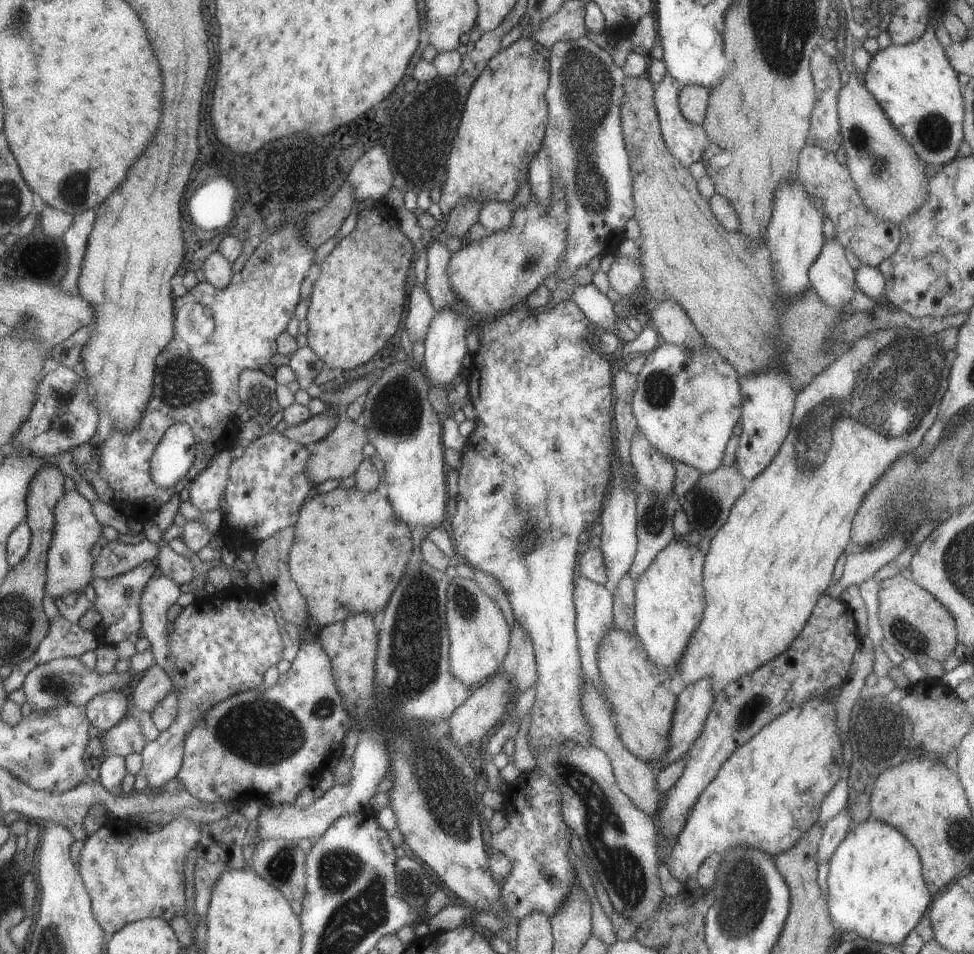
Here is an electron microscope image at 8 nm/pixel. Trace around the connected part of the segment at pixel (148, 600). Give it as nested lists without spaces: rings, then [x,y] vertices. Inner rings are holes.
[[[163,573],[147,582],[139,600],[141,628],[151,644],[148,658],[160,665],[168,674],[172,665],[169,660],[167,612],[180,598],[182,590],[179,586],[174,579]]]

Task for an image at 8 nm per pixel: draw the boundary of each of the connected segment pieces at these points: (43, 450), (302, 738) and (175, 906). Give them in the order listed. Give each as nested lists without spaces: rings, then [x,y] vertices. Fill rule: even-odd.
[[[55,363],[39,382],[39,395],[32,405],[28,420],[22,424],[12,445],[31,455],[54,456],[86,445],[98,426],[98,408],[93,401],[93,386],[70,367]],[[54,370],[54,372],[52,372]]]
[[[301,641],[290,669],[280,674],[274,686],[262,684],[224,699],[207,710],[200,724],[185,738],[183,763],[176,776],[184,788],[202,802],[226,803],[228,790],[236,792],[234,799],[241,801],[246,792],[244,784],[250,782],[248,794],[252,792],[252,798],[260,794],[273,805],[292,804],[302,788],[316,786],[329,763],[342,756],[342,740],[352,728],[352,720],[336,688],[331,668],[330,659],[320,642]]]
[[[177,817],[168,824],[163,825],[161,830],[150,833],[147,832],[146,829],[143,829],[135,824],[135,822],[130,822],[128,819],[106,819],[103,820],[103,824],[99,830],[97,830],[91,836],[84,838],[84,847],[80,862],[80,874],[92,901],[94,918],[96,918],[97,922],[100,923],[100,926],[104,929],[106,934],[114,934],[121,928],[124,928],[124,926],[127,924],[132,924],[133,922],[142,919],[164,919],[166,922],[170,923],[172,919],[186,916],[184,862],[189,850],[191,848],[195,848],[195,846],[198,844],[201,835],[200,825],[200,823],[191,821],[190,819]]]

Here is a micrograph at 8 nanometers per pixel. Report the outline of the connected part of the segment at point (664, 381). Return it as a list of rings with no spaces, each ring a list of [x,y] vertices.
[[[664,341],[646,355],[631,402],[637,426],[665,457],[689,464],[701,473],[716,470],[742,416],[737,370],[710,345],[697,351]]]

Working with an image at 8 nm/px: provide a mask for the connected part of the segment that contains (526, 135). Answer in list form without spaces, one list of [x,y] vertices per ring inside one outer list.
[[[526,32],[509,47],[498,51],[474,81],[465,100],[461,123],[455,133],[447,160],[447,178],[441,193],[439,206],[444,216],[460,199],[474,197],[482,206],[488,201],[511,201],[518,183],[527,178],[534,153],[540,148],[549,121],[546,91],[549,87],[551,49],[526,35]]]

